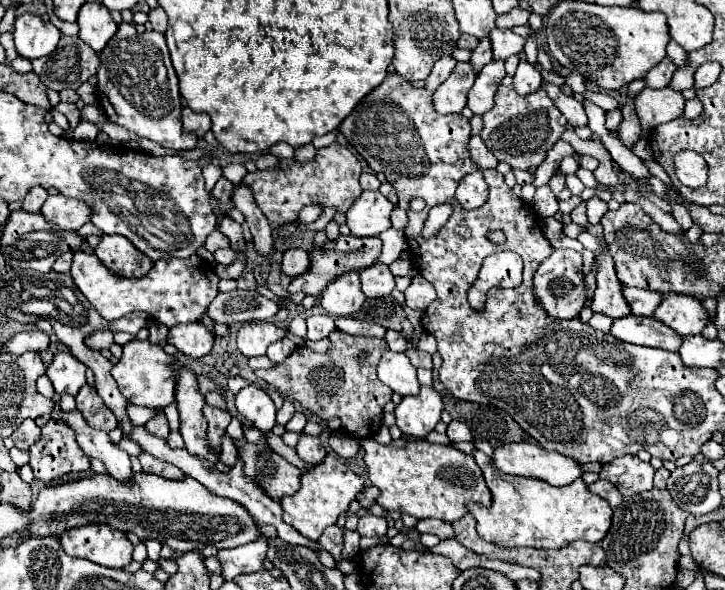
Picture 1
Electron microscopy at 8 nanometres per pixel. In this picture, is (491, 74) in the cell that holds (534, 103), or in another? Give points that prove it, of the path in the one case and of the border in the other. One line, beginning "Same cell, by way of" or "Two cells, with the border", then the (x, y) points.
Two cells, with the border (483, 117), (483, 114), (485, 114), (485, 112), (488, 112), (489, 110), (491, 110), (491, 108), (493, 108), (494, 97), (500, 86)

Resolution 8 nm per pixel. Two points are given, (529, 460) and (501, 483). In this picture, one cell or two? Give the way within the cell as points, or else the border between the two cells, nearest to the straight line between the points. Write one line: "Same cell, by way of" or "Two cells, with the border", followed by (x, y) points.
Two cells, with the border (492, 456), (494, 465), (503, 474), (536, 478), (556, 487), (566, 486), (577, 480), (577, 478), (582, 478)

